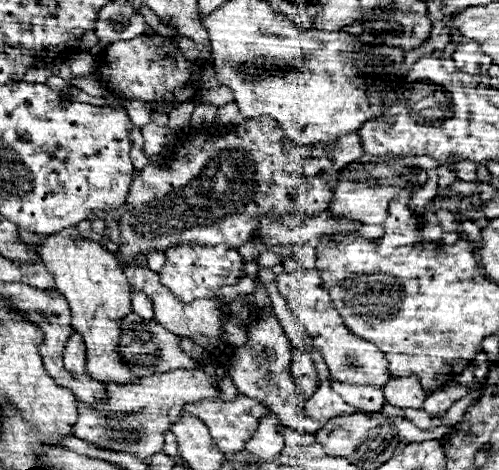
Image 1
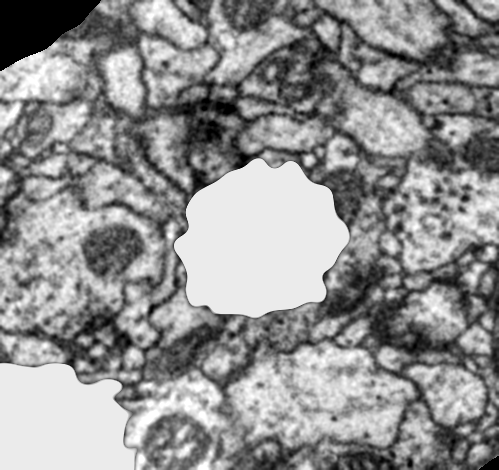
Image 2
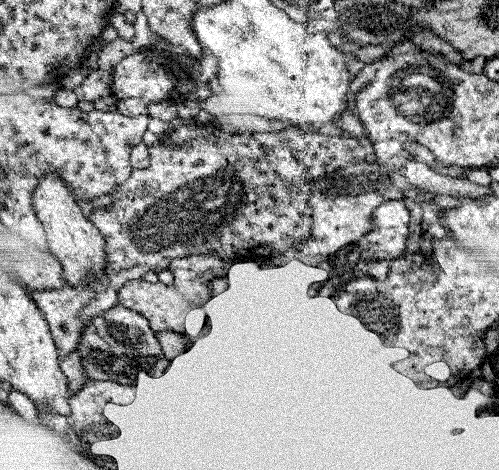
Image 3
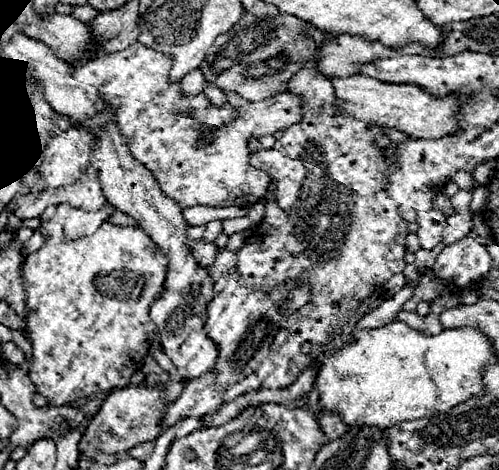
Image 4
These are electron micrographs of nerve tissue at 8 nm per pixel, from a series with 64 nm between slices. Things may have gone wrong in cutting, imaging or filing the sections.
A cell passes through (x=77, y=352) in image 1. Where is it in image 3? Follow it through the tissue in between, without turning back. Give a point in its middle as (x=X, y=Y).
(x=72, y=367)

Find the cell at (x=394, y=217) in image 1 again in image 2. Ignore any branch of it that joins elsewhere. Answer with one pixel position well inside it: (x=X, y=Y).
(x=131, y=322)

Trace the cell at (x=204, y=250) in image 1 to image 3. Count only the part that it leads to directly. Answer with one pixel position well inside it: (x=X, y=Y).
(x=192, y=274)

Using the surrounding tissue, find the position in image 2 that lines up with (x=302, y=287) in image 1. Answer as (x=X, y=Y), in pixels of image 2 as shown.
(x=177, y=221)

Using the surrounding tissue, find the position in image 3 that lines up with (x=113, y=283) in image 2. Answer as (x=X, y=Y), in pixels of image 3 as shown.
(x=394, y=279)

